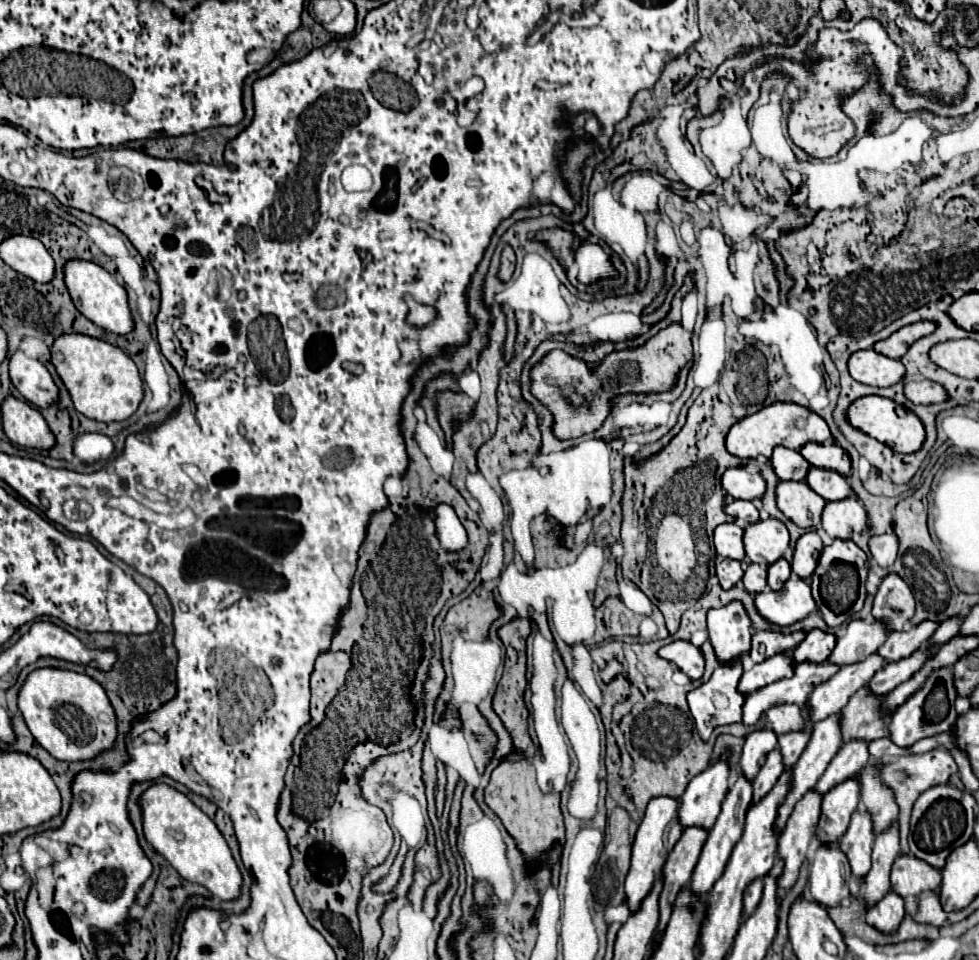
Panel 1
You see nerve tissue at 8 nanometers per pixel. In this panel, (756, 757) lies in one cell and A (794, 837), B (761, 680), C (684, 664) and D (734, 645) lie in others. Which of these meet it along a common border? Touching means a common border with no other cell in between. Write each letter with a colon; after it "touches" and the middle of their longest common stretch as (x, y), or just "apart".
A: apart
B: apart
C: apart
D: apart

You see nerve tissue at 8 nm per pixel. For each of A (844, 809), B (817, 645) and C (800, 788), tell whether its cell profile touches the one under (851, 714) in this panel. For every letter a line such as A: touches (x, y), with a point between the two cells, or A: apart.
A: apart
B: apart
C: touches (840, 727)

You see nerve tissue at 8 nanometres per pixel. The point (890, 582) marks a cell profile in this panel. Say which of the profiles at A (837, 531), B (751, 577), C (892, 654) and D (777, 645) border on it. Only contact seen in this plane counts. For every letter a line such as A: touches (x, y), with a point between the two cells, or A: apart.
A: apart
B: apart
C: touches (897, 630)
D: apart

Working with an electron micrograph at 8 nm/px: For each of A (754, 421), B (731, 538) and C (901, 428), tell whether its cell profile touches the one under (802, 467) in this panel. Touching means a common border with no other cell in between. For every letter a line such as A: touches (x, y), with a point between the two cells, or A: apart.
A: touches (784, 447)
B: apart
C: apart

